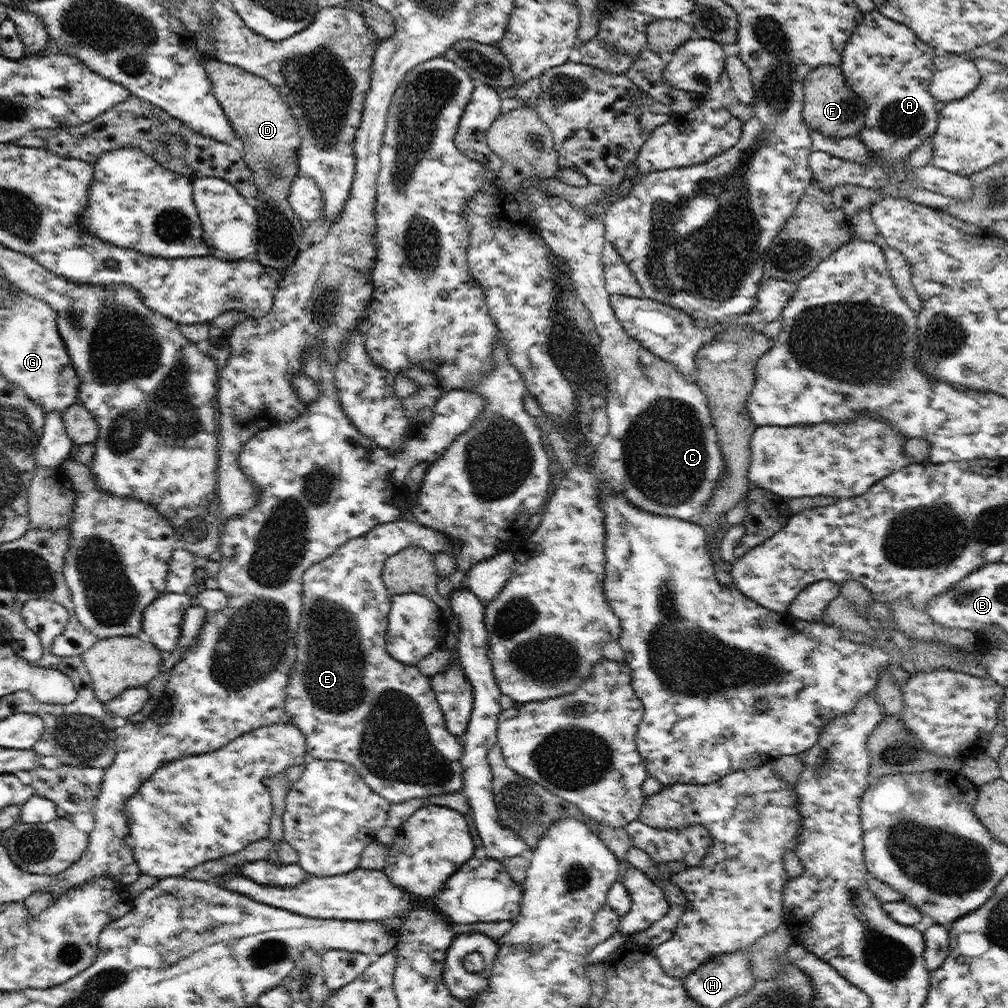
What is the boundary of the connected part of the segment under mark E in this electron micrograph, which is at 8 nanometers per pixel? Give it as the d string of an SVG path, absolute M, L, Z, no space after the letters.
M398 519L376 525L362 536L351 538L326 560L306 569L302 577L303 609L296 633L298 660L290 672L285 698L289 721L305 736L311 759L347 762L368 788L390 804L454 794L464 786L463 741L448 732L431 677L415 666L392 658L386 650L385 634L392 594L381 577L387 559L407 546L421 546L434 556L439 552L453 556L459 549L457 544L434 529L422 526L416 519Z

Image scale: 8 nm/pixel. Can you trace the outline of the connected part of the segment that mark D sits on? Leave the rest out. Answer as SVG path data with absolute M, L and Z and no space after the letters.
M216 58L206 63L213 93L244 147L243 159L253 172L257 186L258 250L254 258L262 266L285 270L296 260L306 223L294 212L289 203L289 188L298 176L298 153L301 138L298 123L291 108L284 102L269 81L240 67L226 64Z

